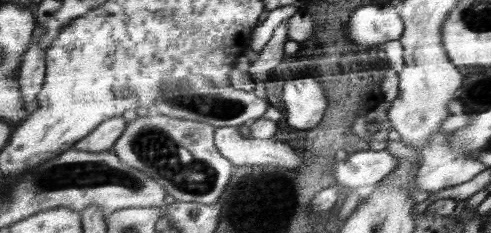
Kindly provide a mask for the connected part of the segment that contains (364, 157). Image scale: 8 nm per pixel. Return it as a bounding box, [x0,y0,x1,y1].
[331,148,400,189]

